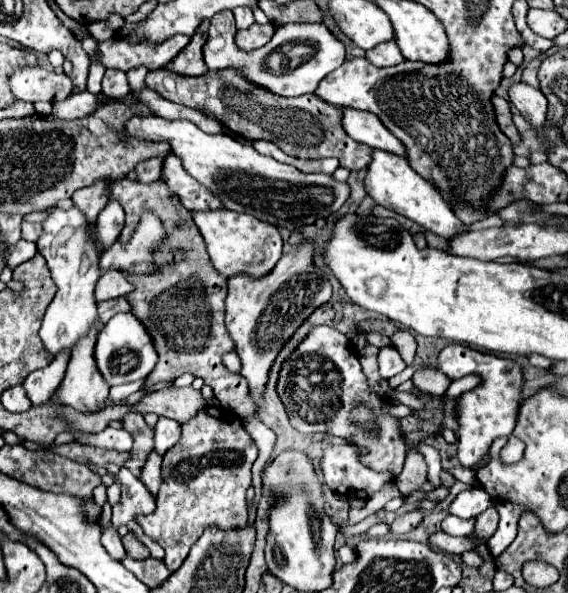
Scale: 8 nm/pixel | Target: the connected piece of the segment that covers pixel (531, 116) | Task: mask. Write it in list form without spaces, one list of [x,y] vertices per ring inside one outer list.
[[[517,81],[509,87],[509,101],[521,111],[525,119],[529,119],[533,125],[543,125],[545,111],[547,111],[547,99],[545,95],[535,89],[529,83]]]

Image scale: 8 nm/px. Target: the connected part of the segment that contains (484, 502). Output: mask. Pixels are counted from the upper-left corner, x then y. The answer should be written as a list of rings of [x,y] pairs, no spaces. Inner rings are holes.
[[[471,487],[469,491],[461,491],[449,505],[449,513],[457,517],[475,517],[483,513],[487,507],[495,505],[493,499],[481,489],[481,487]]]

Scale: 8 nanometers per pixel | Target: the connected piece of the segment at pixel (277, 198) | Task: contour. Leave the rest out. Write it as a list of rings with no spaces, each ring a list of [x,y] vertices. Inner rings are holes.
[[[155,113],[153,115],[133,115],[125,123],[125,131],[131,137],[139,137],[143,141],[165,141],[165,143],[169,143],[171,145],[171,153],[181,159],[183,169],[193,179],[203,183],[227,209],[249,213],[249,215],[253,215],[253,217],[257,217],[257,219],[261,219],[265,223],[271,223],[271,225],[279,223],[279,225],[289,227],[289,229],[311,225],[319,217],[327,217],[327,215],[335,213],[345,203],[345,199],[349,197],[347,183],[337,183],[337,181],[331,179],[331,175],[323,175],[323,173],[307,175],[307,173],[303,173],[303,171],[299,171],[299,169],[295,169],[291,165],[275,161],[273,157],[259,155],[251,145],[239,143],[231,135],[209,135],[209,133],[203,133],[197,125],[193,125],[191,121],[185,121],[185,119],[169,121],[169,119],[163,119],[163,117],[155,115]]]

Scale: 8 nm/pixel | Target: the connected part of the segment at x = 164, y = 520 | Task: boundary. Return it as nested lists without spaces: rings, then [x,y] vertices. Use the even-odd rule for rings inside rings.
[[[207,407],[207,411],[199,411],[195,419],[183,425],[183,451],[177,451],[177,455],[167,455],[163,461],[163,485],[157,495],[157,509],[151,515],[136,517],[143,533],[165,549],[163,563],[169,571],[177,571],[181,567],[189,555],[189,549],[207,527],[243,529],[247,525],[245,491],[251,487],[251,465],[255,463],[257,453],[259,449],[245,431],[241,419],[233,413],[221,415],[219,407]]]

